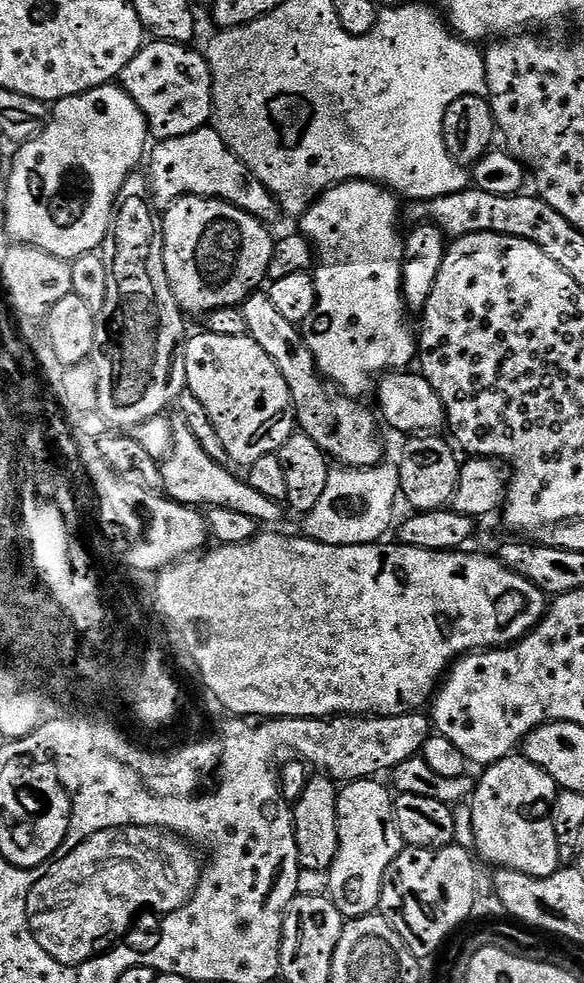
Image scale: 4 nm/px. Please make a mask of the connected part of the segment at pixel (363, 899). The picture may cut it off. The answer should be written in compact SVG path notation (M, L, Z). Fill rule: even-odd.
M376 778L354 780L343 785L340 792L340 849L333 862L330 875L332 884L340 891L339 899L342 901L342 911L345 917L359 918L370 916L377 911L380 899L384 896L384 879L389 879L396 860L404 851L406 845L400 827L396 821L396 805L391 791L380 785Z

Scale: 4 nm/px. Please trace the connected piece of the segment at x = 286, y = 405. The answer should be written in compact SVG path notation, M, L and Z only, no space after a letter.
M207 330L201 332L201 336L189 335L184 345L186 388L212 419L225 454L236 464L250 466L258 458L279 453L298 428L286 378L251 336L230 338Z

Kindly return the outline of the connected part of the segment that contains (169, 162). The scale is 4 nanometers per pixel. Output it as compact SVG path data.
M215 127L199 128L194 130L194 134L162 140L155 146L157 148L153 147L147 157L146 168L148 164L150 200L157 209L167 210L174 201L184 196L206 196L225 200L227 204L249 212L257 220L271 222L275 218L276 208L278 212L277 197L248 169L246 162L238 158Z

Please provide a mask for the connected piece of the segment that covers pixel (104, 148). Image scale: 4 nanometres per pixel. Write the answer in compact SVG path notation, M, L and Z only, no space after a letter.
M115 83L55 101L48 125L34 139L25 140L17 147L20 149L8 172L8 197L2 208L4 224L13 236L11 239L17 244L41 248L69 262L87 252L97 251L101 247L99 244L109 239L116 199L129 176L139 169L136 167L139 164L141 167L149 147L148 140L148 123L142 110L138 110L134 98Z

